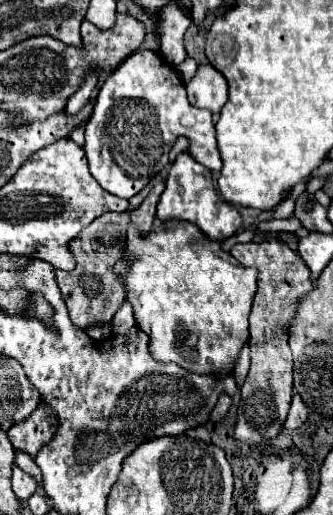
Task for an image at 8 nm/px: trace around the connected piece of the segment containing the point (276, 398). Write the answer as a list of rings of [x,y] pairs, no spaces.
[[[263,240],[263,242],[247,242],[235,244],[231,248],[231,256],[235,256],[243,266],[257,268],[257,294],[251,308],[249,330],[251,330],[251,368],[241,386],[241,400],[237,408],[237,422],[233,438],[241,444],[259,446],[265,442],[265,436],[279,436],[283,422],[287,418],[287,410],[291,404],[293,390],[293,360],[289,350],[289,322],[295,316],[299,306],[299,298],[313,290],[309,268],[301,262],[287,244],[279,240]]]

